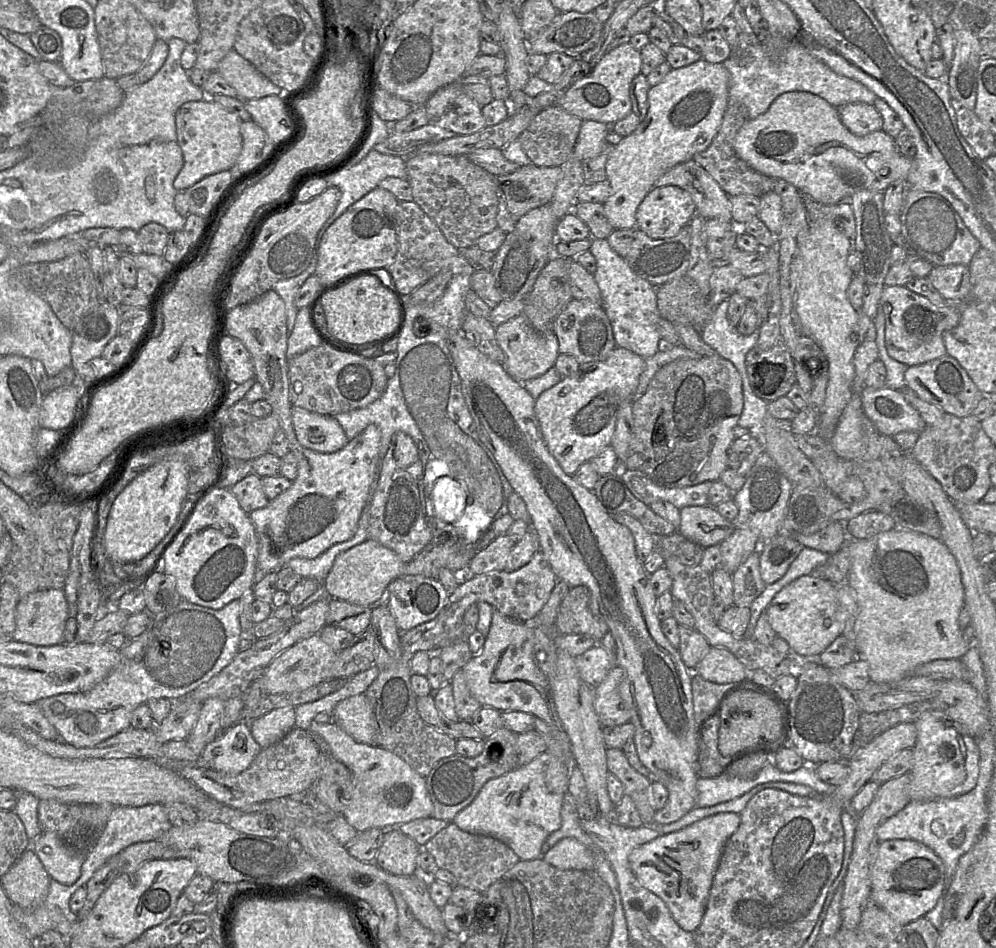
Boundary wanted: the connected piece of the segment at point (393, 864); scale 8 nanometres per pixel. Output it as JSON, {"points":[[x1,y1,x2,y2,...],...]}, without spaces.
{"points":[[397,827,393,831,385,832,373,863,390,874,409,876,419,872,417,858,422,850,422,846]]}

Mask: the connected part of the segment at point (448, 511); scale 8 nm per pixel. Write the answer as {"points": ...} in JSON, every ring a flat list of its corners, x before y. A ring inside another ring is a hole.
{"points":[[441,477,436,481,432,500,436,516,447,523,457,521,467,505,463,487,450,477]]}

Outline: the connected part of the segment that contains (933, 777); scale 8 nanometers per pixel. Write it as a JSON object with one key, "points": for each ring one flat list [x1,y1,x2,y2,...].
{"points":[[926,711,914,720,917,739,908,795,911,802,952,798,965,794,976,785,979,775,979,748,976,737,961,732,946,711]]}

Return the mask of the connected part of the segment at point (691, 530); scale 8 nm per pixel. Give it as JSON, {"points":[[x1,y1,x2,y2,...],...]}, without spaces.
{"points":[[687,506,680,509,677,531,703,548,720,544,734,529,734,523,722,517,713,506]]}

